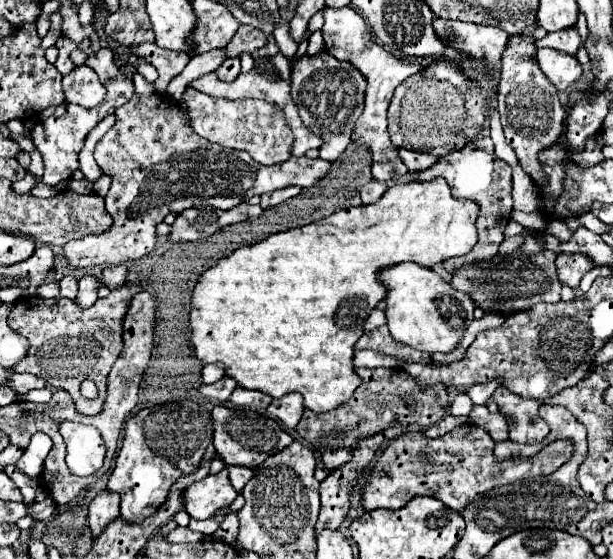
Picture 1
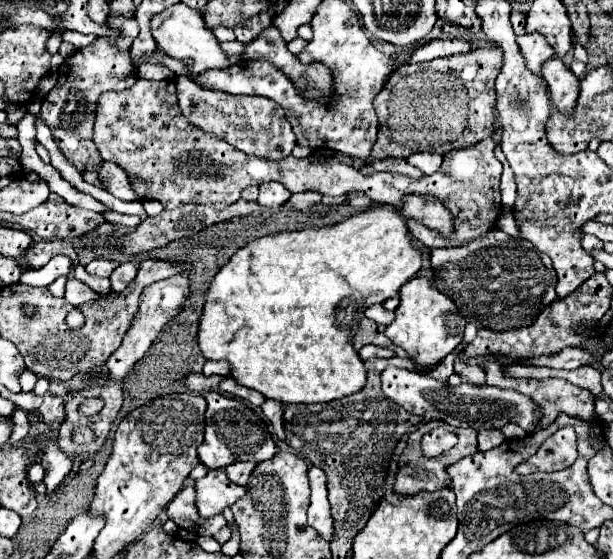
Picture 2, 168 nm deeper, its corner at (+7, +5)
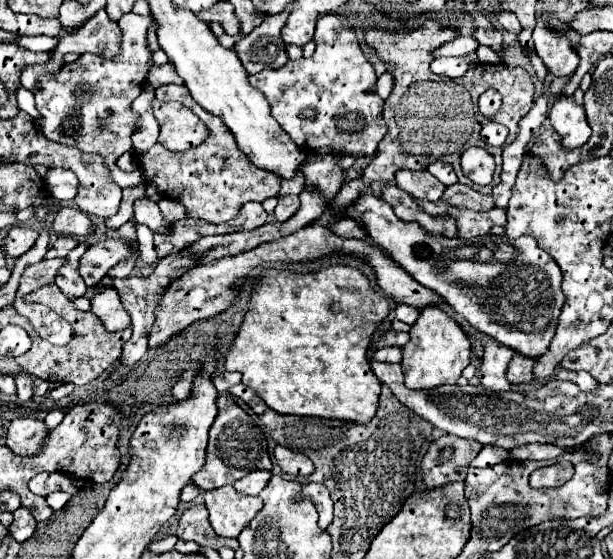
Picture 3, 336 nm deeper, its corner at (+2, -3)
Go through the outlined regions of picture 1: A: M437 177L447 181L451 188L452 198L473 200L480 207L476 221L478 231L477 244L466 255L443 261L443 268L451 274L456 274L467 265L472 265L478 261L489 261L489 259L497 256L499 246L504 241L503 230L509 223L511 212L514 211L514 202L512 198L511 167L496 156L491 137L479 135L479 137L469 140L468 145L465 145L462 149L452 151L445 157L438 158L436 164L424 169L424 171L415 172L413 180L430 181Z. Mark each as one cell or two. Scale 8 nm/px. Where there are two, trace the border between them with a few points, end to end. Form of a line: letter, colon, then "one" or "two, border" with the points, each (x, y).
A: one

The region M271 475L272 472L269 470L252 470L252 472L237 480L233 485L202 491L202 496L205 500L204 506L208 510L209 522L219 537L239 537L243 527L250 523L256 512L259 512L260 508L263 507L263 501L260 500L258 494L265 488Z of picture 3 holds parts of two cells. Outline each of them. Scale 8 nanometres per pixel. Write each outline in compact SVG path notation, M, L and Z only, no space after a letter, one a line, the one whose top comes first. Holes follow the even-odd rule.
M252 470L237 480L232 486L240 492L240 494L245 494L247 496L258 496L261 490L267 485L267 481L270 480L272 472L269 470Z
M232 485L202 491L202 496L209 522L219 537L238 538L243 527L263 507L259 495L240 494Z

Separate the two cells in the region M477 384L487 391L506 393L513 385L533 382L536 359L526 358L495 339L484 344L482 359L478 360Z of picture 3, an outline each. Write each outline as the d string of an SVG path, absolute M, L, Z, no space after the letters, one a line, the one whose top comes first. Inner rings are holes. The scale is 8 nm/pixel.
M488 339L484 344L482 359L478 360L477 384L487 391L506 393L513 391L512 381L507 380L507 368L516 351L495 339Z
M516 353L507 368L507 380L512 381L514 385L533 382L535 366L536 359L526 358L526 356Z

